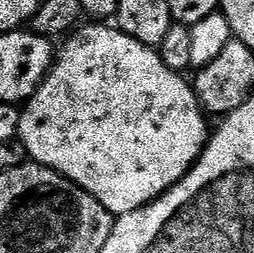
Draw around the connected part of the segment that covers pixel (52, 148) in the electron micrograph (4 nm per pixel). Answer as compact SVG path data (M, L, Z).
M92 22L89 25L89 28L81 27L79 30L73 31L70 38L61 43L65 43L61 48L59 45L48 76L40 83L38 91L23 105L20 113L18 140L25 153L35 163L45 164L48 168L54 169L59 176L64 176L70 182L74 182L79 188L86 190L94 198L98 198L98 202L102 202L102 206L106 206L106 210L111 212L113 217L119 218L138 210L142 206L153 204L163 192L171 190L196 165L196 159L201 156L204 147L208 144L210 135L210 127L208 128L209 117L204 109L200 107L200 99L196 97L195 87L189 81L187 84L184 81L185 77L181 73L170 70L170 66L166 66L166 62L162 62L157 49L146 47L142 42L130 38L119 28L109 26L107 23Z

